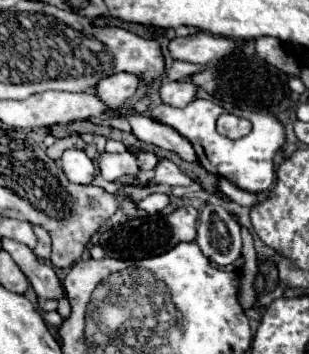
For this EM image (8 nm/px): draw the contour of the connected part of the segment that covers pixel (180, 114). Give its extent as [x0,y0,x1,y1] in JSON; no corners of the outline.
[150,99,286,193]

